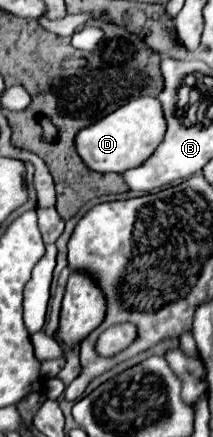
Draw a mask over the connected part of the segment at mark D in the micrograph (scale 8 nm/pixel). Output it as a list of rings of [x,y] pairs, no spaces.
[[[137,98],[137,100],[131,100],[129,104],[117,108],[113,114],[97,120],[95,124],[79,130],[75,136],[75,150],[81,156],[81,160],[85,162],[85,166],[95,172],[123,172],[125,168],[133,168],[133,166],[141,164],[141,160],[145,160],[145,156],[149,156],[149,152],[153,152],[153,148],[157,148],[157,144],[163,140],[165,128],[167,126],[163,120],[159,100],[157,98]]]

